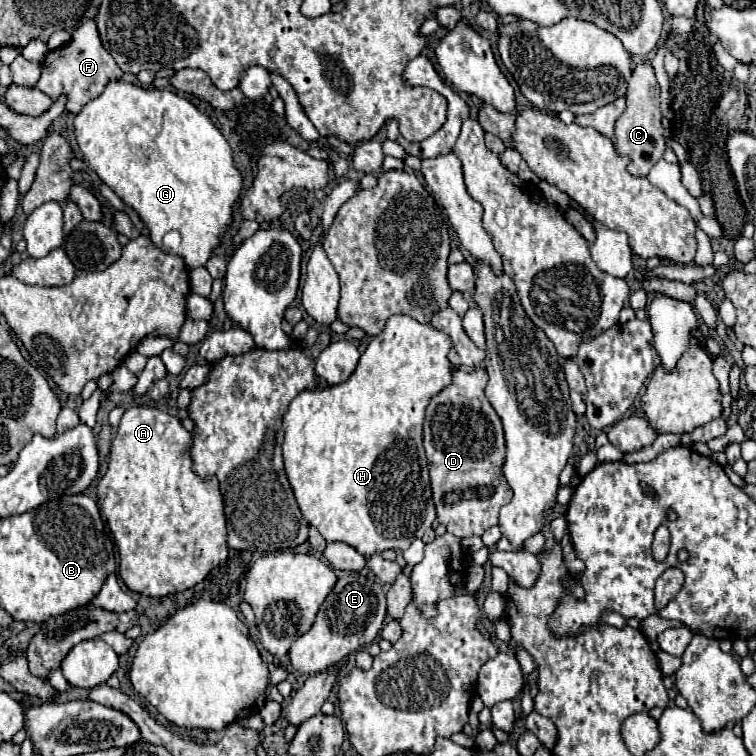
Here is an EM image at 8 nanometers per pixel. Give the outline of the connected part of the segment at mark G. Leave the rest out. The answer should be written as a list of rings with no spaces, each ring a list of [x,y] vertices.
[[[122,80],[110,82],[106,90],[88,102],[74,120],[76,140],[84,154],[84,162],[108,184],[118,198],[128,204],[148,228],[154,246],[162,248],[166,232],[176,230],[182,242],[176,250],[190,270],[206,266],[212,252],[220,246],[222,234],[234,218],[234,206],[242,192],[242,174],[234,166],[232,148],[220,130],[186,98],[158,88],[144,88]]]

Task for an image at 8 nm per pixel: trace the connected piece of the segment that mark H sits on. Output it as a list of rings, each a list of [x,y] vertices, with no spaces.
[[[392,316],[386,322],[386,328],[372,338],[368,348],[362,352],[360,362],[352,376],[344,384],[328,386],[324,390],[304,390],[300,392],[288,406],[288,412],[284,414],[284,466],[286,474],[290,480],[290,486],[294,490],[294,496],[298,500],[298,506],[308,520],[310,526],[316,526],[318,532],[328,540],[328,542],[346,542],[352,548],[356,548],[360,554],[368,556],[368,552],[384,552],[388,548],[392,550],[404,550],[408,544],[412,544],[414,538],[422,538],[424,530],[432,526],[436,520],[436,510],[432,502],[432,490],[430,490],[430,480],[428,480],[428,464],[426,464],[426,454],[422,446],[422,424],[424,424],[424,412],[432,396],[436,396],[442,388],[446,388],[452,382],[452,364],[448,360],[452,340],[446,332],[436,330],[430,324],[420,324],[410,316]]]

